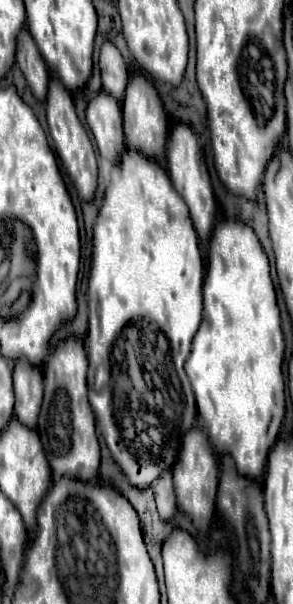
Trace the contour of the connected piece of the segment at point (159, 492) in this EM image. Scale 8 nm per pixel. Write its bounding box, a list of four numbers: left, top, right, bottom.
[151,468,177,520]

